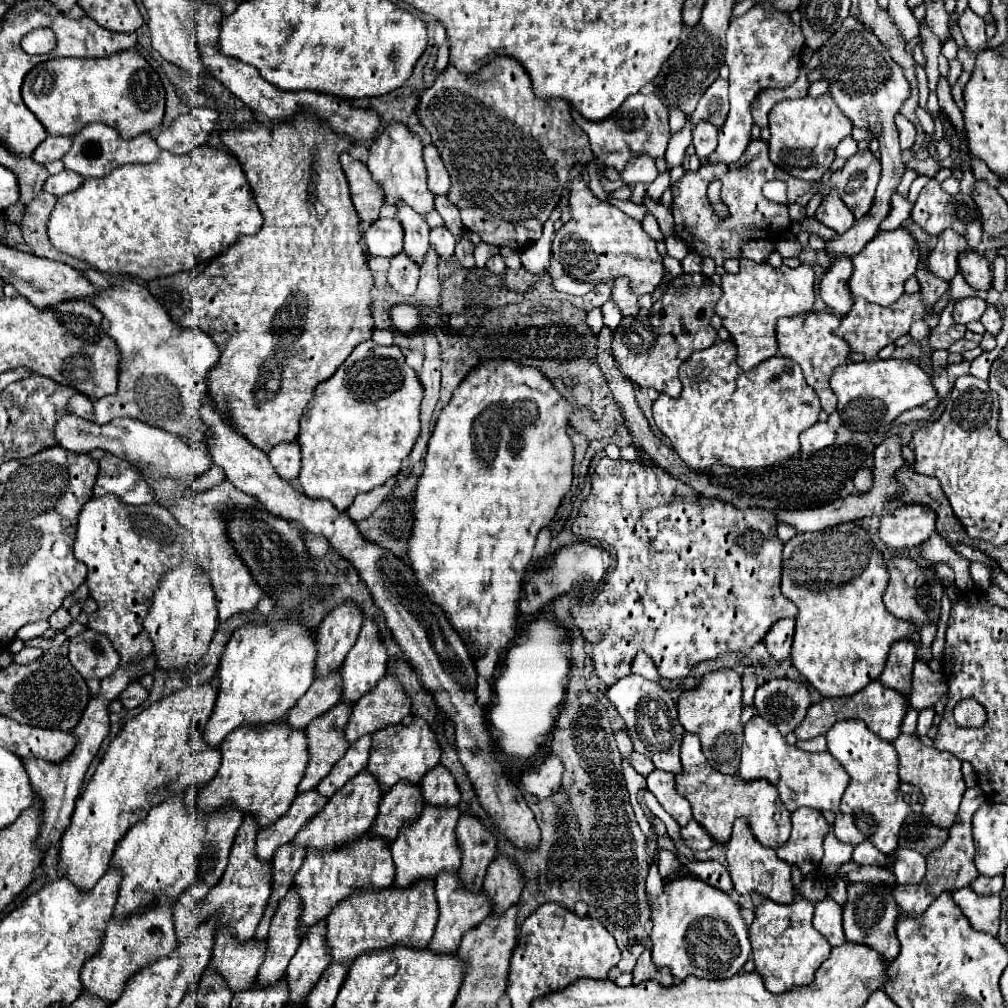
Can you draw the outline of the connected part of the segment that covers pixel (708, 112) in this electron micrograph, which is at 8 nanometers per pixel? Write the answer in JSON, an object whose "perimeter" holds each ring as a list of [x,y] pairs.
{"perimeter":[[[718,77],[702,95],[696,111],[692,113],[692,121],[694,121],[694,125],[698,121],[710,121],[714,127],[720,129],[726,121],[728,109],[730,109],[730,105],[728,105],[728,81]]]}

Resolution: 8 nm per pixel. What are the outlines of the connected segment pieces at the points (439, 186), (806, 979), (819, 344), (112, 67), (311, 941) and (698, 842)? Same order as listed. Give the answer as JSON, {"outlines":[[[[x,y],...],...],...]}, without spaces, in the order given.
{"outlines":[[[[434,145],[424,147],[424,163],[428,169],[428,189],[434,195],[448,195],[450,191],[450,177],[440,159],[440,153]]],[[[798,895],[790,905],[774,903],[766,897],[756,899],[756,919],[750,927],[750,941],[752,941],[752,959],[756,963],[756,971],[764,977],[764,985],[772,993],[786,993],[792,991],[794,987],[804,987],[814,981],[814,973],[818,967],[828,959],[832,947],[826,941],[824,935],[820,935],[812,927],[812,915],[814,915],[814,903]]],[[[810,311],[802,317],[790,317],[790,319],[784,317],[776,325],[778,355],[796,361],[802,367],[806,383],[820,397],[822,409],[826,413],[836,411],[836,397],[834,397],[834,391],[830,389],[830,375],[836,367],[848,363],[848,353],[850,353],[850,347],[846,345],[846,341],[842,341],[842,337],[834,335],[834,329],[838,325],[840,325],[840,319],[830,311]]],[[[122,51],[104,59],[52,59],[36,65],[22,83],[22,97],[26,107],[36,115],[36,119],[44,125],[48,135],[76,135],[84,125],[90,123],[106,123],[124,139],[148,133],[158,129],[164,117],[164,87],[160,83],[158,73],[134,51]]],[[[314,925],[310,933],[306,933],[302,945],[298,947],[296,955],[292,957],[286,981],[290,983],[290,999],[288,1005],[302,1005],[306,995],[322,977],[324,969],[328,967],[328,945],[326,945],[326,925]]],[[[690,819],[690,823],[686,827],[680,827],[680,837],[682,837],[684,845],[692,851],[704,851],[714,845],[712,837],[704,829],[700,829],[700,825],[694,819]]]]}

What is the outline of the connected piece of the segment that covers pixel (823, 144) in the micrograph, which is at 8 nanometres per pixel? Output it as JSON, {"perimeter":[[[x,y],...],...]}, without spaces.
{"perimeter":[[[830,93],[816,99],[806,95],[802,99],[780,101],[770,111],[770,159],[792,177],[812,183],[820,181],[836,159],[834,149],[852,133],[852,127],[852,121],[834,105]]]}

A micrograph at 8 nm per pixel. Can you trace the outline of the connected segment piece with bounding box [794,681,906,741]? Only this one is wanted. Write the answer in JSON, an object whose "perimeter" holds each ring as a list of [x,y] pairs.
{"perimeter":[[[872,681],[870,685],[866,685],[866,689],[862,689],[860,693],[852,695],[852,697],[842,697],[838,699],[822,699],[816,705],[810,705],[802,725],[798,725],[798,729],[794,729],[794,735],[802,741],[818,737],[818,735],[826,735],[828,729],[836,723],[836,721],[844,721],[844,719],[862,719],[868,729],[872,733],[876,733],[878,737],[886,739],[886,741],[894,741],[900,735],[900,723],[906,715],[906,697],[894,689],[884,687],[880,681]]]}

